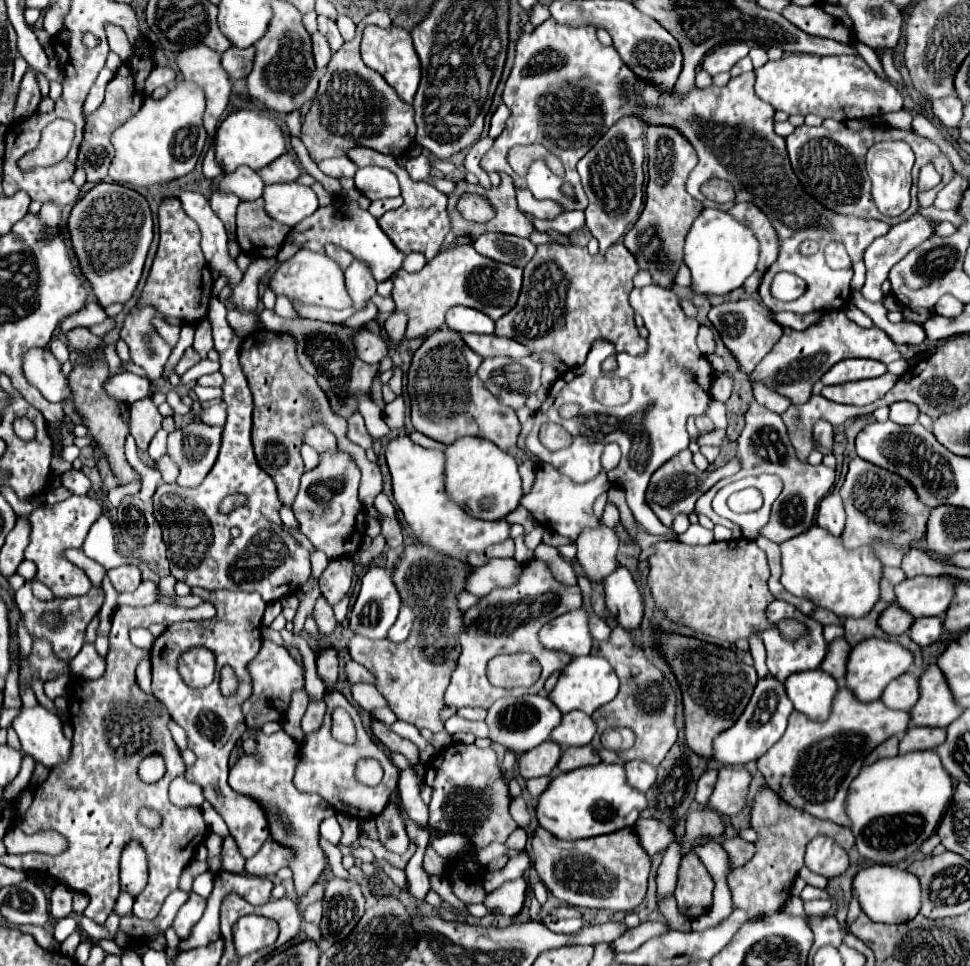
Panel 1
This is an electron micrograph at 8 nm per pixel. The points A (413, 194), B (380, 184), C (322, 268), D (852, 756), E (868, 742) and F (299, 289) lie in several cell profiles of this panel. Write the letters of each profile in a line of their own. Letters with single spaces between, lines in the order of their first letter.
A
B
C F
D E

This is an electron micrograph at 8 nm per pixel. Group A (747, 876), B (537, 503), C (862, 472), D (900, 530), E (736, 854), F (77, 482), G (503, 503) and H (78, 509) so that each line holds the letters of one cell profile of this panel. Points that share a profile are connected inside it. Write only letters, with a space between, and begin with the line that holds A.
A
B
C D
E
F
G
H

